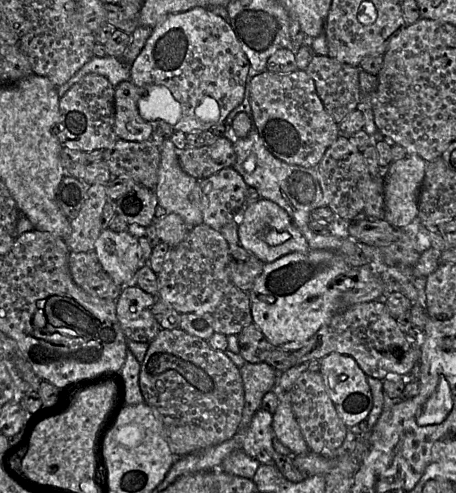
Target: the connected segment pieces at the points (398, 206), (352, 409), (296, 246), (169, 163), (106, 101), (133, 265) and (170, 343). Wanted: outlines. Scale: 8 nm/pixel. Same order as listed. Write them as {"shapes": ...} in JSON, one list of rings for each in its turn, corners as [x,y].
{"shapes":[[[[412,154],[383,171],[384,218],[395,228],[410,225],[418,214],[418,196],[427,161]]],[[[331,353],[320,359],[320,374],[328,396],[334,404],[338,416],[348,427],[366,420],[373,407],[373,397],[367,375],[349,355]]],[[[263,198],[243,208],[238,218],[238,235],[239,244],[264,263],[293,252],[307,253],[311,250],[289,214],[275,202]]],[[[166,138],[160,147],[158,181],[153,191],[159,206],[167,213],[178,214],[192,228],[203,224],[201,189],[198,180],[182,170],[177,153],[173,143]]],[[[91,73],[85,75],[60,97],[60,120],[56,126],[57,137],[63,147],[91,152],[105,150],[119,139],[114,130],[114,92],[115,87],[106,77]]],[[[108,228],[101,231],[95,242],[94,252],[99,263],[119,286],[132,283],[139,268],[147,264],[140,262],[138,245],[137,236]]],[[[180,328],[161,329],[149,343],[141,363],[139,384],[144,402],[152,408],[163,424],[174,462],[175,457],[186,456],[228,441],[239,431],[245,405],[240,368],[224,352],[213,349],[206,340]]]]}

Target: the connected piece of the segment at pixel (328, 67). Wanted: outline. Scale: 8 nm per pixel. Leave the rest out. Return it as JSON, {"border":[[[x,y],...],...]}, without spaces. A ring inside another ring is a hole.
{"border":[[[313,55],[306,72],[315,84],[316,92],[326,111],[339,124],[358,108],[361,100],[360,67],[354,67],[334,58]]]}

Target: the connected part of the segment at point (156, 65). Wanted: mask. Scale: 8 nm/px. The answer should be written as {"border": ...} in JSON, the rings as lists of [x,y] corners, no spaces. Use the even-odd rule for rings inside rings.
{"border":[[[194,7],[185,12],[170,14],[166,16],[161,22],[159,22],[155,27],[153,27],[152,33],[147,39],[143,49],[130,66],[130,81],[132,81],[140,89],[145,90],[145,93],[139,98],[137,102],[137,107],[140,116],[145,121],[150,123],[153,130],[155,130],[155,128],[157,128],[160,123],[165,123],[173,125],[174,130],[187,134],[194,131],[209,130],[215,126],[225,123],[226,117],[229,115],[229,113],[243,100],[245,85],[250,67],[250,63],[245,56],[229,22],[221,16],[214,14],[209,8]]]}

